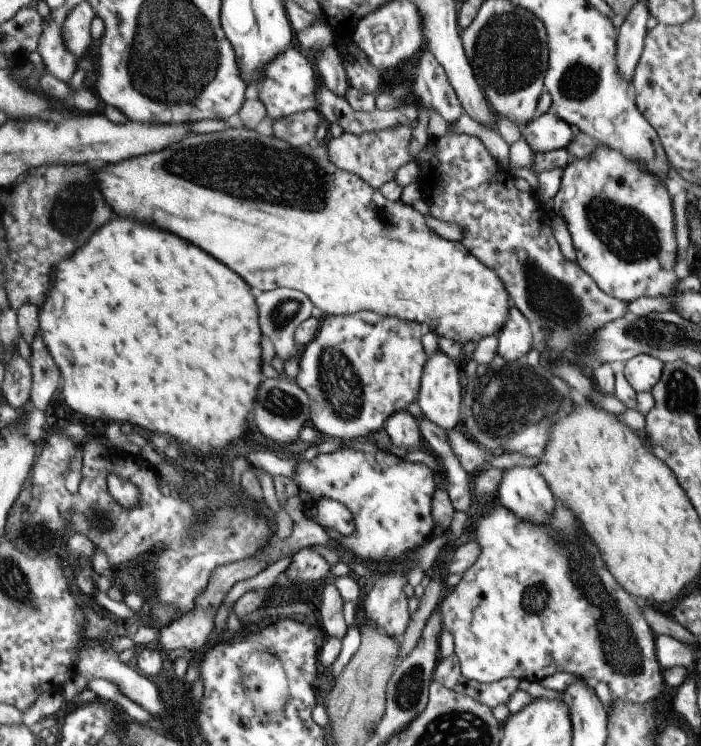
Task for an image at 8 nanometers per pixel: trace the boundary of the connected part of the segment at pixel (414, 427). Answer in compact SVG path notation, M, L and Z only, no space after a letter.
M407 410L399 411L391 416L385 423L384 429L387 430L395 446L402 446L410 450L419 449L423 437L417 424L416 418Z

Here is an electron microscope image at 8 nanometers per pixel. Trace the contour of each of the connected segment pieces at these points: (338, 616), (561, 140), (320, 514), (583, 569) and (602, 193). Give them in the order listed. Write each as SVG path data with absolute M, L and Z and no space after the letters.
M331 583L324 587L321 601L322 626L331 637L343 640L347 636L347 622L343 616L345 600L337 585Z
M552 110L538 114L523 127L523 134L523 141L527 141L534 152L567 149L575 137L568 121Z
M322 498L314 506L317 508L316 520L325 528L334 528L346 536L356 531L354 514L342 502Z
M503 504L499 505L493 514L483 515L475 524L475 541L479 541L482 546L482 555L480 559L470 566L465 572L459 584L449 592L447 598L442 602L442 617L444 620L443 631L451 631L455 637L456 655L460 658L462 672L469 679L479 681L480 683L491 684L499 682L509 677L515 677L519 680L528 680L531 682L541 682L547 676L553 676L555 672L569 672L577 677L583 677L591 680L605 682L612 693L612 696L619 699L625 699L632 703L647 703L653 700L661 688L661 672L657 672L657 659L655 656L656 648L653 648L653 630L645 618L643 608L631 598L632 594L624 586L621 586L613 574L607 570L605 562L601 560L601 552L593 544L593 540L587 536L583 530L581 522L577 520L576 514L571 510L563 508L563 504L558 504L556 513L547 525L536 525L529 521L521 520L516 513L505 509Z
M599 144L592 157L573 160L565 168L562 185L552 202L553 214L561 217L569 227L577 254L578 263L609 293L610 297L625 302L649 296L672 296L679 281L673 276L675 264L675 236L671 198L640 161L633 161L617 149Z

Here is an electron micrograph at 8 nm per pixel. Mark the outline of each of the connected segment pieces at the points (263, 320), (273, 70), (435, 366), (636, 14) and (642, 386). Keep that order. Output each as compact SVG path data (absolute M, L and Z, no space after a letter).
M277 287L275 290L262 291L256 298L260 309L260 325L262 332L275 346L275 354L283 360L291 358L293 354L298 357L303 348L295 340L296 330L313 316L313 301L303 291L289 287Z
M289 48L264 68L264 75L256 82L256 87L273 122L316 108L318 75L315 64L311 64L311 60L297 48Z
M440 350L434 355L428 357L428 363L424 368L424 376L420 388L420 395L417 403L424 412L424 416L431 419L445 430L453 430L461 424L462 406L464 398L461 396L463 386L461 386L461 372L457 368L457 364Z
M647 1L636 4L618 29L617 66L620 75L630 83L644 51L650 15Z
M648 354L637 355L626 362L624 373L635 390L640 392L652 391L660 380L663 363Z

